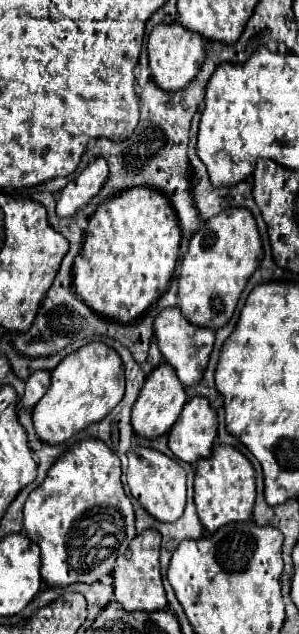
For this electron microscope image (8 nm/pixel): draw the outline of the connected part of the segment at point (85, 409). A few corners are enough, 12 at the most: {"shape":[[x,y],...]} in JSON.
{"shape":[[103,342],[67,354],[33,408],[47,444],[103,420],[125,394]]}

